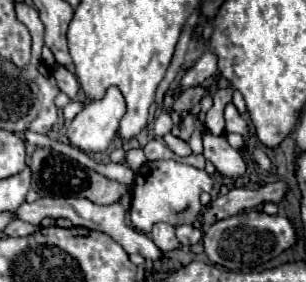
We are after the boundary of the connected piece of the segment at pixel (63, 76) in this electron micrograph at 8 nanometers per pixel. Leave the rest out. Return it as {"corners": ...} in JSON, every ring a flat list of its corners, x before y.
{"corners":[[57,65,57,67,55,67,55,79,57,79,59,89,61,89,69,99,73,99,73,97,77,95,79,85,77,85,77,79,75,79,75,75,73,75,71,71,67,71,67,69,63,69,61,65]]}

